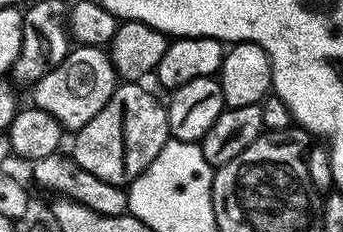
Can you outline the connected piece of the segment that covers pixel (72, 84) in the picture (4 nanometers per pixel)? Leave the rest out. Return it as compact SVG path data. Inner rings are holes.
M77 46L69 51L63 62L59 62L59 66L45 72L43 78L39 78L37 83L32 85L32 103L36 107L47 110L51 118L59 121L62 129L76 130L87 126L87 122L91 122L91 118L95 118L95 114L99 114L99 110L107 106L118 83L117 71L104 47Z

